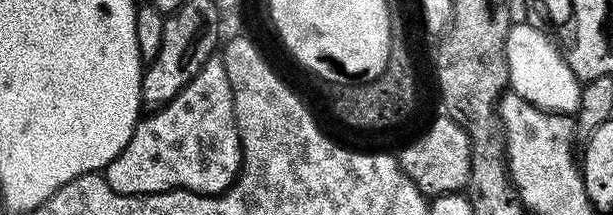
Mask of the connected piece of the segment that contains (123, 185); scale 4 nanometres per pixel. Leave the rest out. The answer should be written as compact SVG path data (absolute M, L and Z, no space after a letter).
M220 57L210 58L195 80L191 80L175 100L145 117L138 121L123 152L119 152L119 156L115 156L103 171L103 177L115 193L162 194L165 190L180 188L196 194L221 194L233 185L237 171L241 169L241 138L237 134L237 121L233 119L231 84Z

